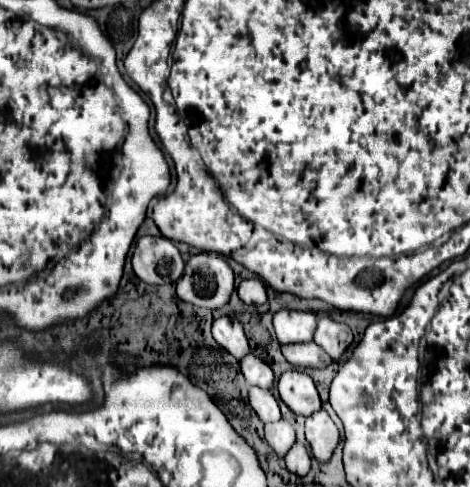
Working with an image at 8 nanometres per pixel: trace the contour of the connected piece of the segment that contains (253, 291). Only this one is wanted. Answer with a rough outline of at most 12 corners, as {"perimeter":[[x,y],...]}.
{"perimeter":[[258,277],[244,279],[238,295],[246,305],[268,301],[266,285]]}

